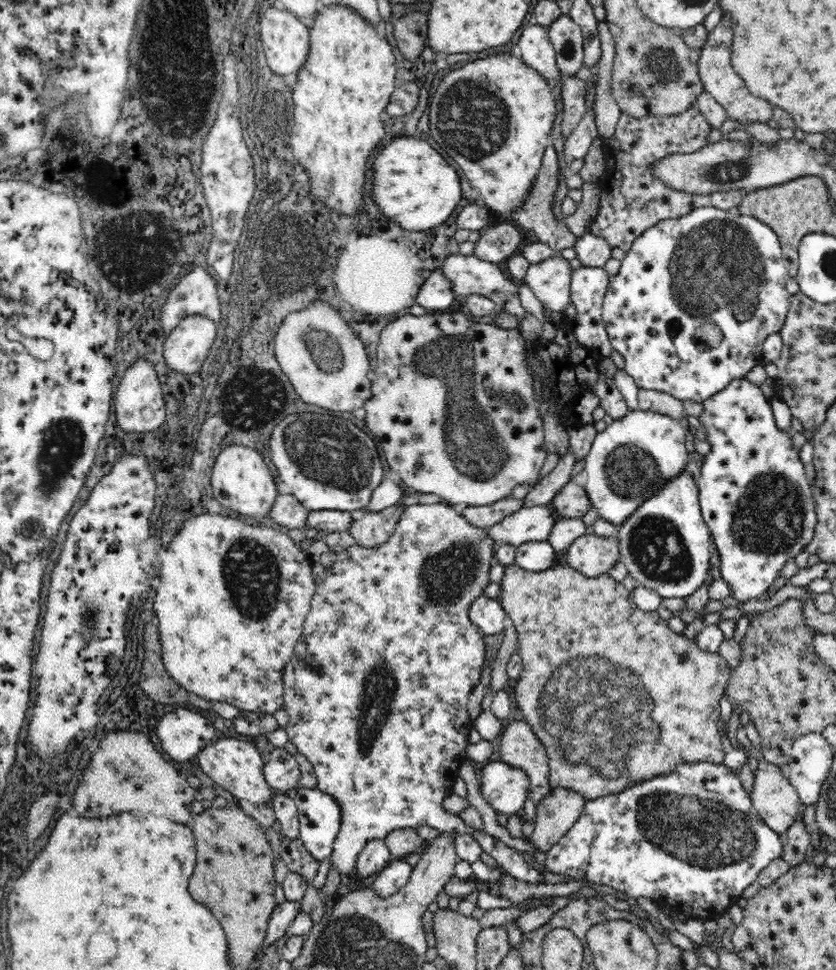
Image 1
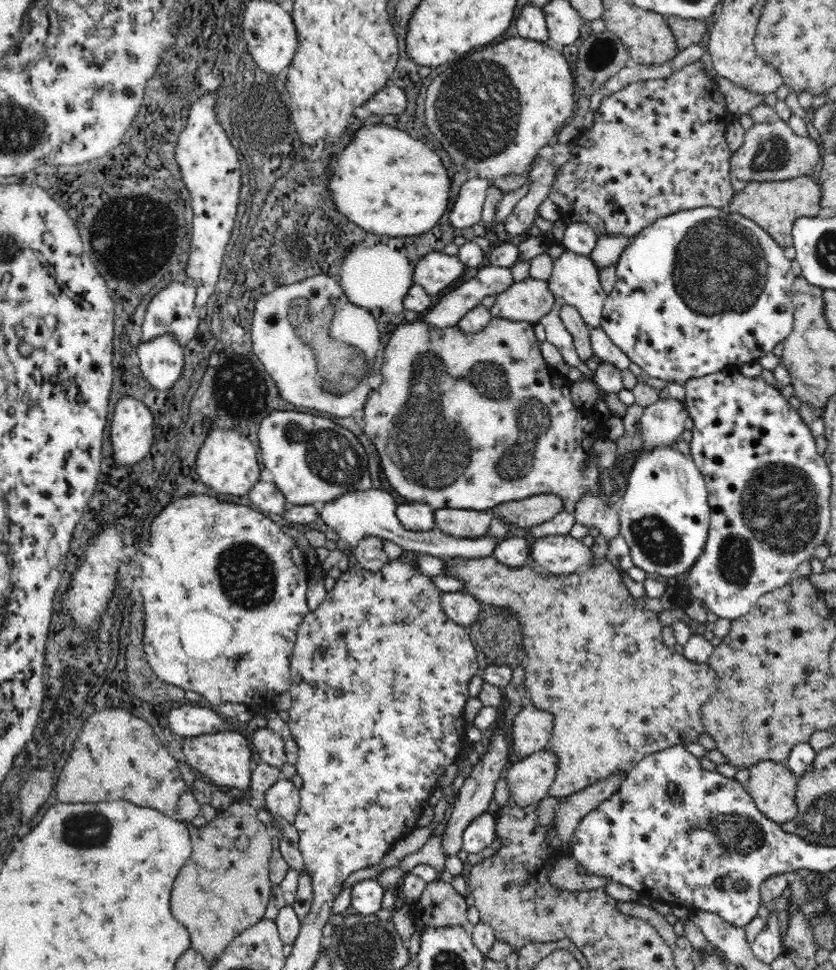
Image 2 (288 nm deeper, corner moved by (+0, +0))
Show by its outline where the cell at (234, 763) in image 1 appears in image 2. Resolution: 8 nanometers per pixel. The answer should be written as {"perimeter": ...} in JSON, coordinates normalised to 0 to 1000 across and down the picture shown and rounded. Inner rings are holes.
{"perimeter":[[[261,755],[261,757],[251,757],[251,759],[234,759],[234,761],[215,761],[218,767],[218,777],[222,777],[222,784],[230,792],[234,792],[237,796],[242,796],[244,800],[249,800],[251,808],[256,810],[273,810],[273,812],[297,812],[301,810],[301,794],[299,794],[299,786],[301,786],[301,773],[297,763],[289,757],[282,755]]]}

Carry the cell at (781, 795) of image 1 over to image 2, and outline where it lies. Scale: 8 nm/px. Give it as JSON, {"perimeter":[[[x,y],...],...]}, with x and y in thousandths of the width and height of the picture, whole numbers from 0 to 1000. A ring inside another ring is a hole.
{"perimeter":[[[914,784],[900,790],[895,800],[897,804],[892,814],[914,841],[933,852],[955,841],[955,800],[940,788]]]}

